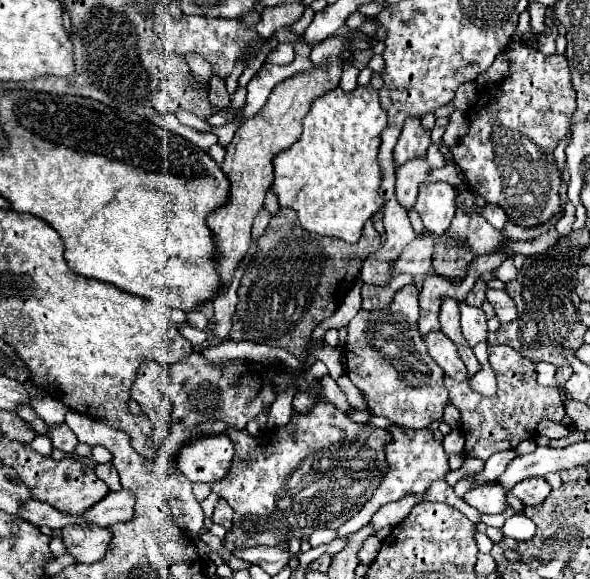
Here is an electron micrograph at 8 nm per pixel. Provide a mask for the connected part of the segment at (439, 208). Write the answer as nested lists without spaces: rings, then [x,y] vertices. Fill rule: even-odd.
[[[423,182],[415,210],[419,212],[427,232],[443,236],[455,214],[455,190],[447,182]]]

